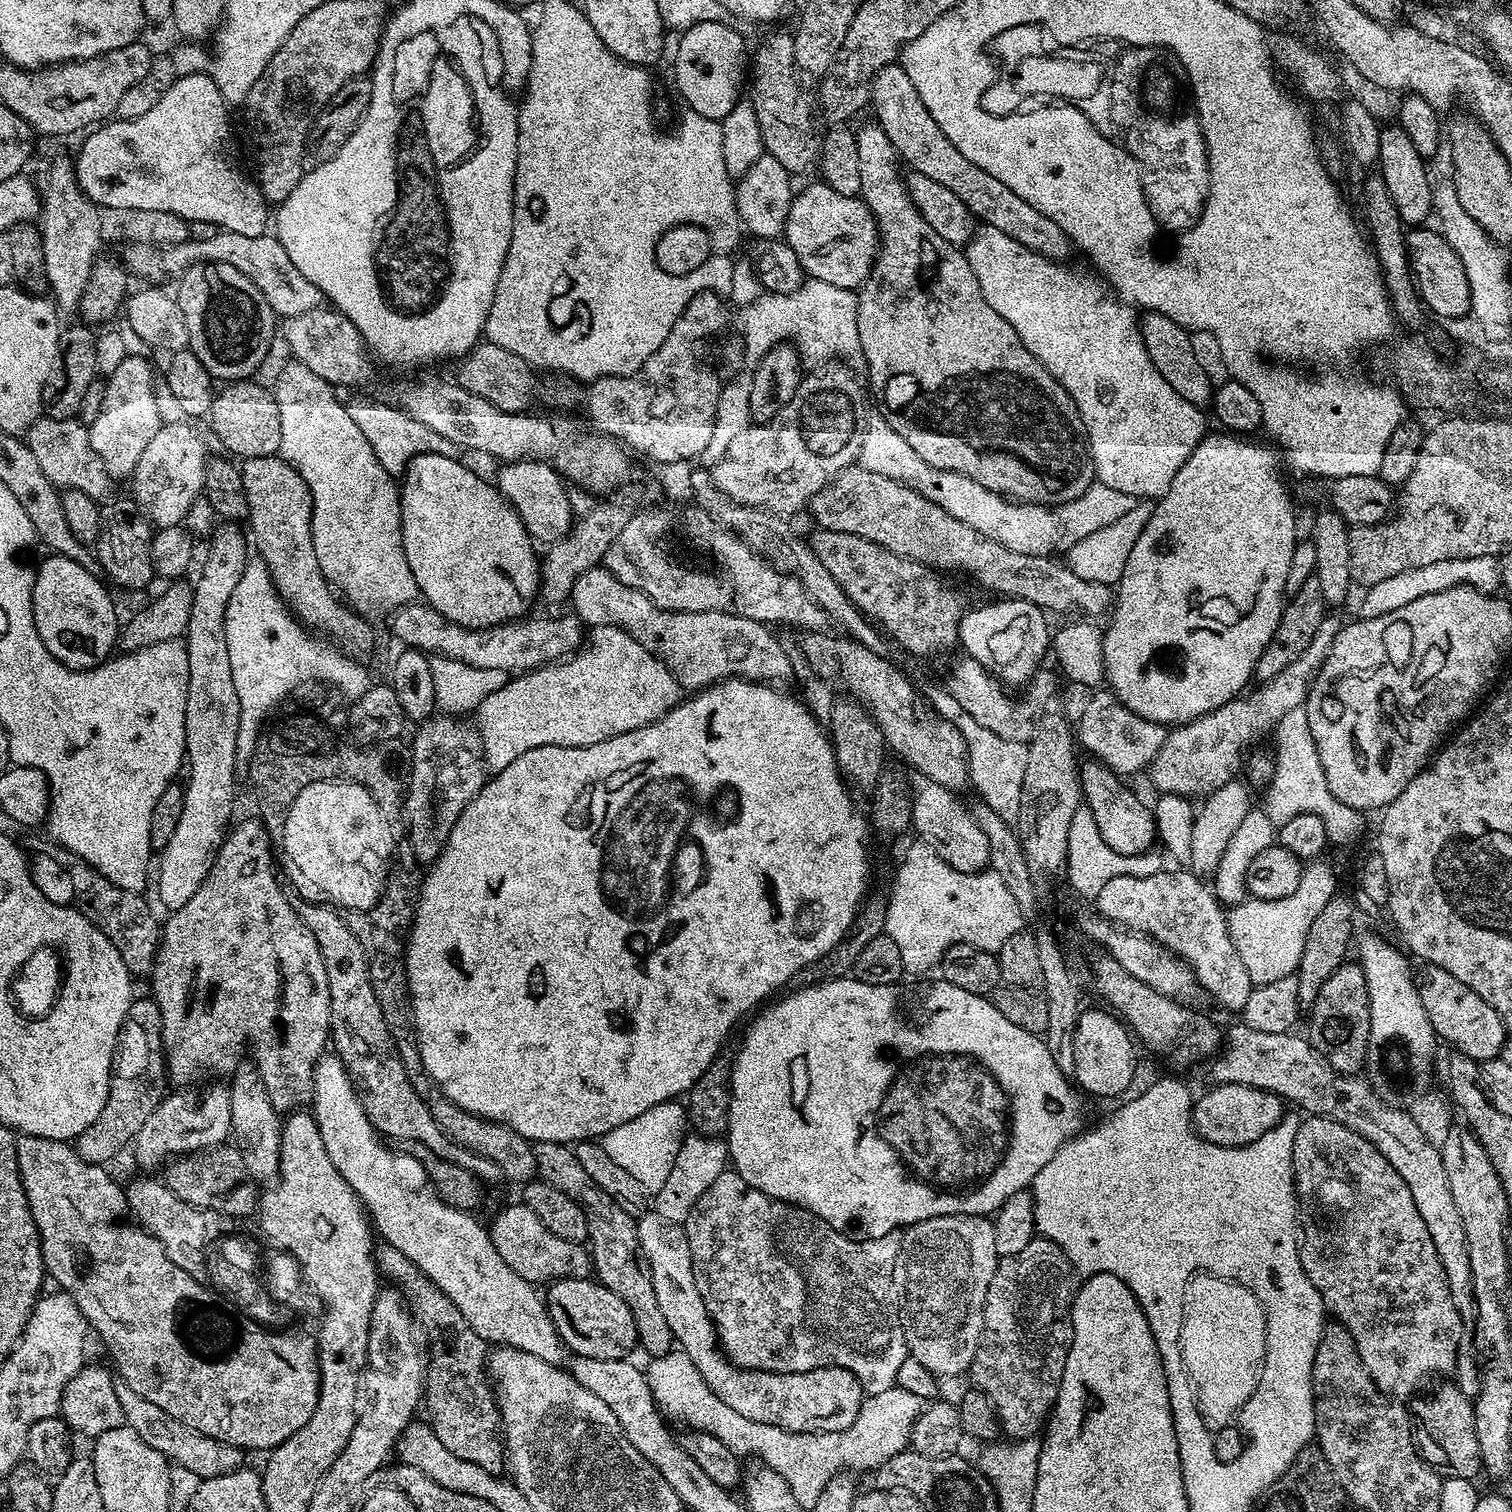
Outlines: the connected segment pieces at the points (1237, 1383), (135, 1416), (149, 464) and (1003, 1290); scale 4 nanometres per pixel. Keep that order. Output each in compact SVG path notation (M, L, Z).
M1201 1271L1192 1277L1184 1306L1184 1325L1180 1331L1180 1345L1187 1379L1196 1390L1196 1406L1209 1429L1224 1428L1235 1421L1254 1394L1260 1380L1260 1370L1266 1350L1266 1314L1255 1292L1247 1284L1227 1280Z
M116 1380L116 1393L122 1406L125 1425L136 1430L143 1442L158 1450L158 1453L164 1455L175 1467L191 1470L193 1474L198 1474L201 1480L209 1480L227 1472L234 1472L245 1463L245 1453L241 1449L190 1430L190 1426L178 1422L178 1418L174 1418L166 1410L154 1406L154 1402L146 1402L142 1394L134 1394L134 1390L130 1390L125 1380Z
M161 423L158 434L146 442L146 450L142 450L142 458L138 458L130 477L136 504L141 508L137 509L157 529L183 525L186 510L203 493L209 459L203 438L190 425Z
M1047 1238L1032 1239L1022 1254L1005 1256L996 1267L986 1294L984 1334L972 1359L970 1377L992 1405L1008 1438L1035 1437L1056 1406L1072 1345L1072 1303L1077 1287L1076 1267Z

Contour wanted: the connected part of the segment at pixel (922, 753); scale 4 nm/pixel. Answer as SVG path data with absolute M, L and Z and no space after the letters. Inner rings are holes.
M808 630L803 633L804 641L800 644L799 651L808 659L816 675L825 682L833 685L841 684L845 693L851 694L859 700L878 722L878 726L884 735L884 743L889 749L897 752L899 759L904 761L911 769L924 775L940 786L946 786L952 792L959 793L960 788L968 788L968 756L966 742L962 735L932 708L932 705L916 689L911 678L904 672L902 667L897 666L887 655L870 650L860 641L849 638L847 635L835 636L829 630Z

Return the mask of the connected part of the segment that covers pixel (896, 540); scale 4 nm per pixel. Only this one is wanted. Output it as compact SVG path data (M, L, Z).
M856 462L840 469L823 488L812 493L811 508L812 516L817 520L815 523L819 527L862 536L867 540L873 540L876 544L881 544L884 548L889 548L899 556L910 556L912 559L920 561L921 564L935 566L937 569L962 568L977 576L986 587L998 591L995 593L1006 598L1034 602L1049 613L1072 612L1076 607L1080 607L1084 608L1083 615L1085 617L1100 618L1096 616L1102 615L1104 611L1105 615L1114 604L1114 592L1109 585L1086 582L1082 578L1078 578L1078 574L1074 574L1074 570L1070 570L1067 563L1060 561L1059 564L1059 559L1051 556L1020 554L1014 550L1008 550L1006 546L1002 546L972 528L967 519L959 520L961 518L959 515L948 512L932 500L927 500L923 494L915 492L907 484L891 480L882 474L874 474L874 470L866 470Z

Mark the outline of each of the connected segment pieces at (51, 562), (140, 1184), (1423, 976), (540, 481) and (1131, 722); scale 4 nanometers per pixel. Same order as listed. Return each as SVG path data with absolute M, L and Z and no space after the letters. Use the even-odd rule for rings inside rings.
M48 554L35 569L32 581L32 613L38 634L59 664L73 670L89 670L99 667L113 655L112 647L118 644L118 620L112 596L104 589L105 581L99 575L88 573L78 562L57 554Z
M138 1178L125 1187L125 1196L129 1207L133 1210L137 1223L145 1231L151 1233L156 1240L162 1242L167 1257L179 1269L186 1270L200 1283L208 1278L206 1267L206 1250L219 1239L217 1226L224 1222L221 1212L211 1212L208 1209L199 1209L182 1202L168 1185L159 1179L148 1180Z
M1424 964L1421 969L1421 972L1419 969L1416 980L1416 989L1422 998L1422 1006L1432 1023L1432 1031L1436 1033L1437 1037L1443 1043L1445 1040L1446 1043L1453 1044L1456 1047L1455 1051L1461 1056L1469 1056L1470 1059L1481 1062L1497 1059L1500 1051L1504 1049L1506 1039L1506 1029L1498 1010L1494 1010L1494 1006L1490 1006L1490 1002L1486 1002L1486 998L1477 994L1470 985L1460 982L1454 974L1450 974L1450 970L1444 970L1442 966L1434 964Z
M513 460L501 463L499 467L500 473L494 476L494 483L512 503L533 541L552 542L565 536L574 523L574 515L572 516L572 500L564 489L565 481L560 473L543 460Z
M1110 690L1103 691L1095 691L1085 710L1077 717L1077 741L1083 749L1085 747L1089 751L1089 755L1119 775L1127 776L1138 770L1143 771L1167 740L1167 729L1163 724L1150 722L1134 714Z

